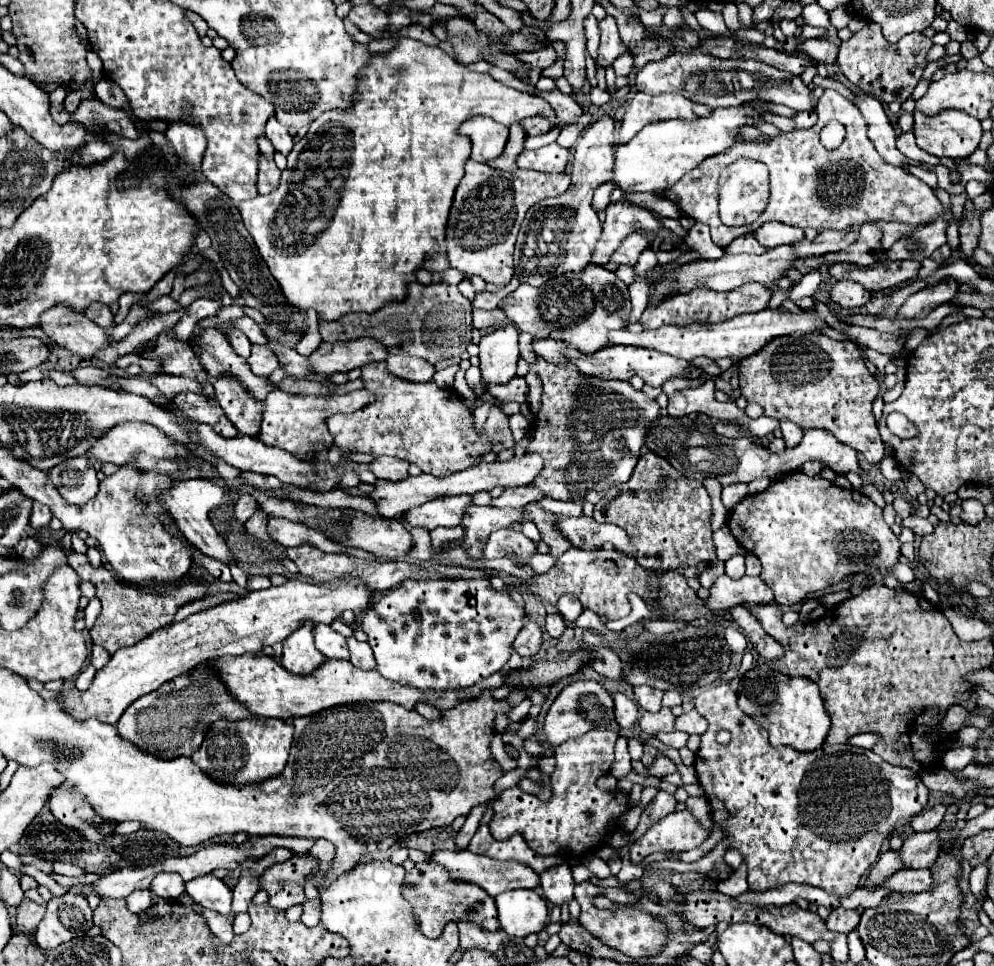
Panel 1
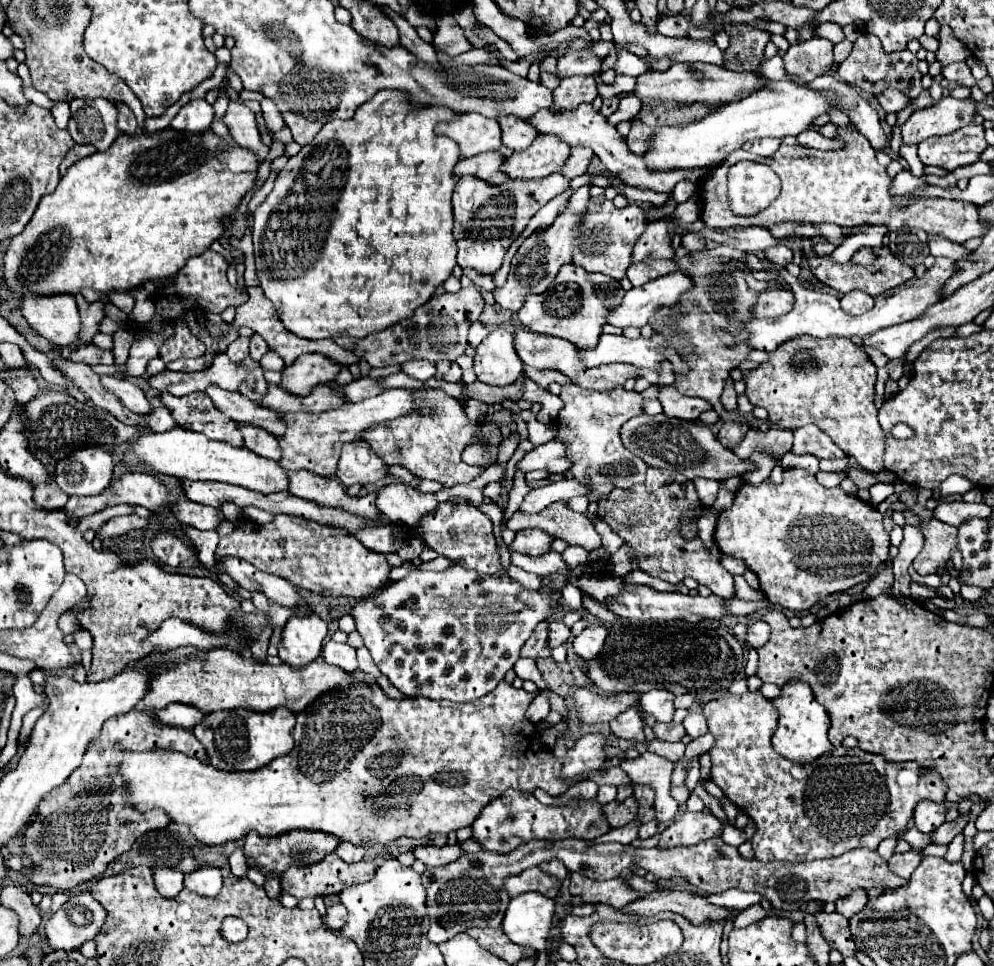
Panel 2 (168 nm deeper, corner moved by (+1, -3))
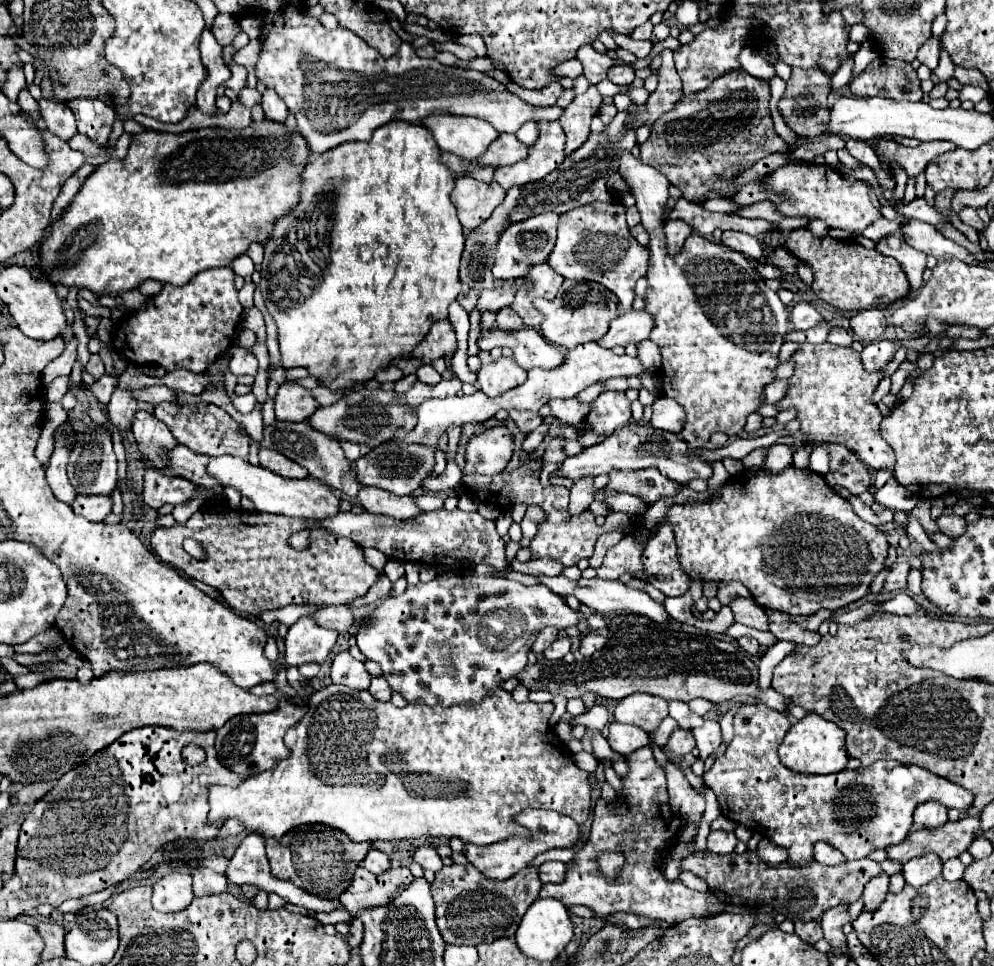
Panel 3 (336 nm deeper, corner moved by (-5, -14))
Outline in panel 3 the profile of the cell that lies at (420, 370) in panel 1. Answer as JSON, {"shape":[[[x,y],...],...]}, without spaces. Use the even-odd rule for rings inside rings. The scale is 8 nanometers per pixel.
{"shape":[[[422,365],[418,371],[416,371],[416,375],[418,375],[418,381],[422,381],[422,383],[426,383],[426,385],[436,385],[436,383],[440,383],[440,373],[432,367],[432,365]]]}

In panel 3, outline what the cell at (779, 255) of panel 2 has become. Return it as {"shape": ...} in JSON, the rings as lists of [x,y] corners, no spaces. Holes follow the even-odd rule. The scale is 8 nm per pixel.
{"shape":[[[756,263],[754,267],[756,267],[756,271],[760,273],[762,279],[778,279],[780,281],[784,277],[784,273],[778,267],[770,265],[770,263]]]}

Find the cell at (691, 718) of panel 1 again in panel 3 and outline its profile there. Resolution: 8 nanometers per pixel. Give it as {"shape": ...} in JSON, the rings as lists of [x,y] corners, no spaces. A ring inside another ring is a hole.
{"shape":[[[706,721],[702,727],[694,729],[694,739],[696,739],[696,747],[700,751],[700,759],[706,761],[706,757],[720,747],[722,743],[722,733],[720,733],[720,725],[718,721]]]}

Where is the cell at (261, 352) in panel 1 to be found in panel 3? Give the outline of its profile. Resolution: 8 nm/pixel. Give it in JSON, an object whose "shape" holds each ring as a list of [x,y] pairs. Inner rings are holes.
{"shape":[[[154,385],[154,387],[146,387],[146,389],[138,389],[136,391],[136,399],[148,401],[152,405],[158,405],[162,401],[170,401],[172,403],[176,397],[174,397],[172,389],[168,389],[164,385]]]}

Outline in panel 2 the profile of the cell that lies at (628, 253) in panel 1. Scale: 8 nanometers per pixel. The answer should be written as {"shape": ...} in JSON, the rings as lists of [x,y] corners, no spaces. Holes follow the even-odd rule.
{"shape":[[[654,220],[646,224],[646,232],[638,238],[634,252],[632,252],[632,264],[648,262],[648,260],[660,260],[660,258],[672,258],[672,240],[668,236],[668,220]]]}

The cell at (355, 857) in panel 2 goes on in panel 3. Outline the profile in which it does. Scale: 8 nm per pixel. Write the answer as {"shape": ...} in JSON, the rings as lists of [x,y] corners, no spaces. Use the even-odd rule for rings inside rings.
{"shape":[[[372,849],[372,851],[368,853],[368,857],[366,857],[360,865],[362,865],[364,869],[368,869],[370,873],[374,873],[374,875],[382,875],[384,871],[390,869],[390,859],[388,859],[386,853],[382,853],[382,851],[378,851],[378,849]]]}

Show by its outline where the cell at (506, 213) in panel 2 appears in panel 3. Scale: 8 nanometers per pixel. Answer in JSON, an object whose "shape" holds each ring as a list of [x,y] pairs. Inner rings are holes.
{"shape":[[[540,213],[508,227],[494,249],[496,263],[492,265],[492,273],[496,275],[496,279],[518,279],[528,273],[528,267],[534,267],[536,263],[546,263],[556,243],[556,225],[558,225],[556,213]]]}

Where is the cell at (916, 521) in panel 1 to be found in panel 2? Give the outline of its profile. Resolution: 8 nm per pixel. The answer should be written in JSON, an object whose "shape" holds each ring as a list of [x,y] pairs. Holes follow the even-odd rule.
{"shape":[[[922,518],[918,524],[906,524],[904,526],[904,540],[900,544],[900,552],[898,556],[892,560],[892,570],[894,570],[894,588],[892,594],[896,596],[910,596],[910,574],[908,568],[912,566],[914,558],[920,554],[920,550],[924,548],[924,532],[922,532]]]}

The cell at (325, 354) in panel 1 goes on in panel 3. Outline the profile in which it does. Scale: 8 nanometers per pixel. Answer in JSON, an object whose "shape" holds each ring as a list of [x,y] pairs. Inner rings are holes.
{"shape":[[[296,383],[280,385],[278,395],[274,399],[274,411],[278,421],[290,421],[290,423],[308,421],[316,409],[318,403],[308,389]]]}

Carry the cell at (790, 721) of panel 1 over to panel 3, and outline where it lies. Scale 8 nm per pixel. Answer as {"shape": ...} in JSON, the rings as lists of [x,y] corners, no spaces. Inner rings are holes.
{"shape":[[[810,713],[802,721],[790,727],[790,731],[786,733],[778,749],[778,755],[788,769],[796,773],[806,773],[806,775],[838,773],[846,769],[846,763],[848,763],[848,751],[844,751],[844,731],[836,723],[822,719],[818,713]]]}

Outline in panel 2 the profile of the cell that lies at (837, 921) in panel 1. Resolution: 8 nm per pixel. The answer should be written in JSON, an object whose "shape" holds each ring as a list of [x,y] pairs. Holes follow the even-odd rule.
{"shape":[[[856,890],[850,896],[846,896],[840,902],[836,902],[836,912],[846,916],[846,918],[850,918],[850,916],[854,916],[854,912],[862,912],[866,902],[868,902],[866,900],[866,892],[864,890]]]}

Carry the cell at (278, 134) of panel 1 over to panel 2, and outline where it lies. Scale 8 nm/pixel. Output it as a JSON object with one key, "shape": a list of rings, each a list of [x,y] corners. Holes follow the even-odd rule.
{"shape":[[[268,98],[262,100],[262,116],[264,116],[266,128],[270,130],[270,134],[278,134],[278,132],[284,128],[284,120],[282,120],[278,108],[276,108],[274,102],[268,100]]]}

